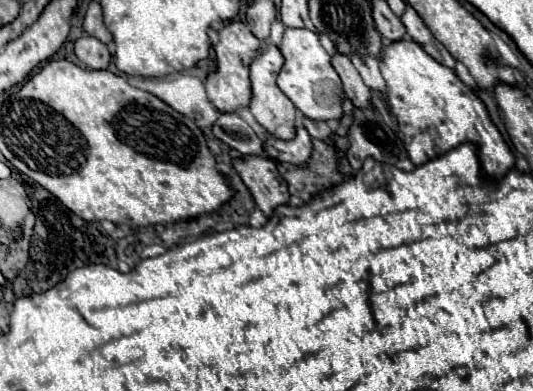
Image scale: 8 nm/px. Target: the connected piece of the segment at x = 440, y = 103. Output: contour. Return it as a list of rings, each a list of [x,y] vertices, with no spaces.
[[[401,39],[401,43],[389,43],[383,47],[383,61],[379,61],[381,75],[387,83],[385,105],[399,123],[403,141],[413,141],[413,147],[405,147],[415,165],[427,163],[461,143],[473,141],[481,149],[481,171],[501,179],[513,165],[515,157],[503,141],[499,129],[493,125],[485,103],[471,91],[453,69],[437,63],[431,55],[425,55],[413,39]]]

